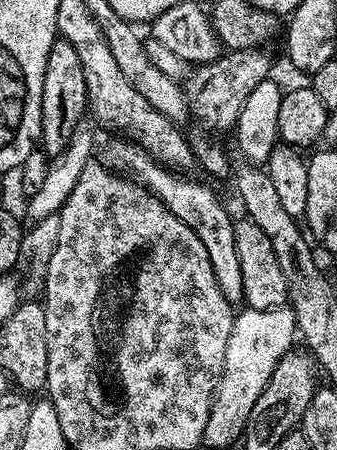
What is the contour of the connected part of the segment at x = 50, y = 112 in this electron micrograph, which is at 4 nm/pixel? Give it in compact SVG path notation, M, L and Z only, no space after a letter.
M57 37L50 48L50 56L46 56L46 72L42 80L42 146L49 155L55 156L63 152L70 144L70 136L81 125L83 114L88 110L88 93L86 92L86 76L82 76L82 64L73 46L65 38Z

